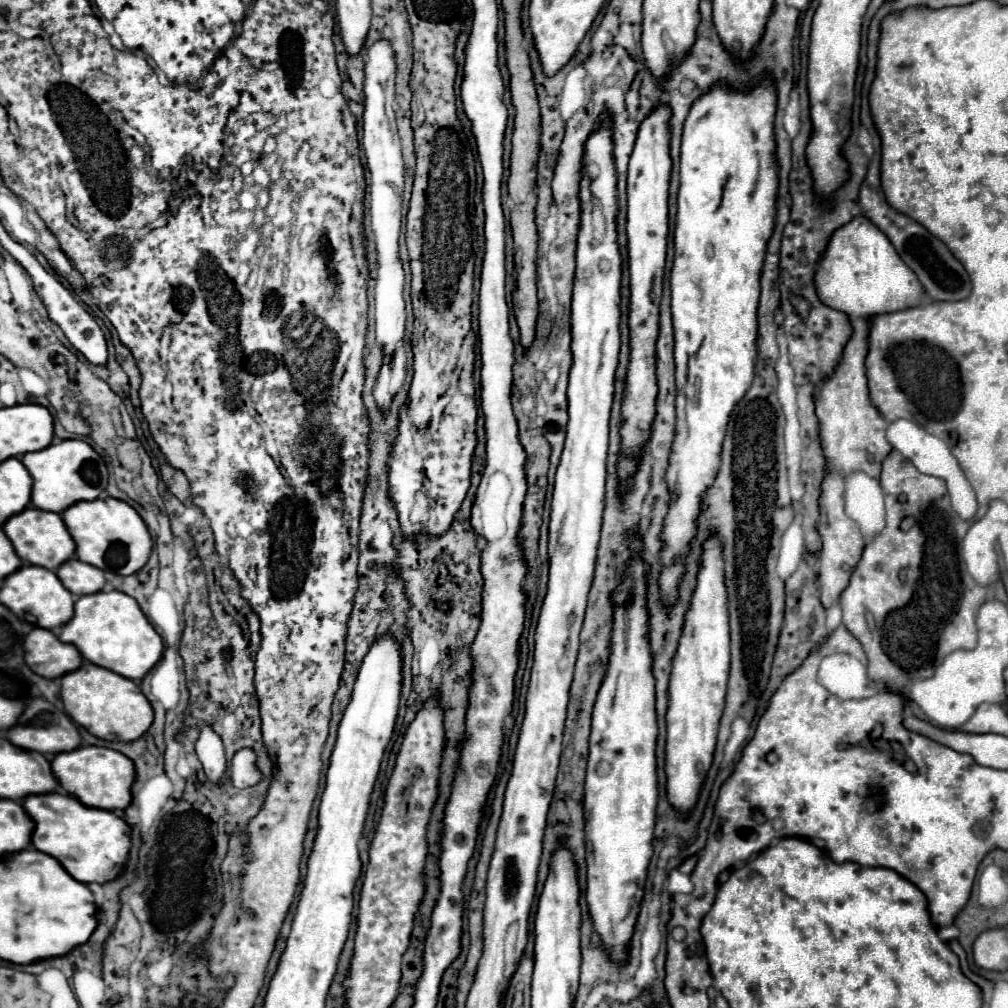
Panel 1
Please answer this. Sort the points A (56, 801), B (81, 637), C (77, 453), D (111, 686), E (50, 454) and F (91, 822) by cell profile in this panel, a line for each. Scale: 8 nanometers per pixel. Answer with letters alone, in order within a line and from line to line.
A F
B
C E
D

